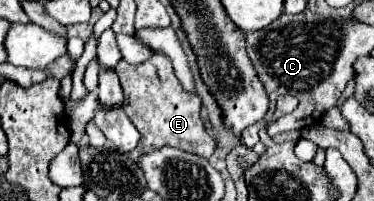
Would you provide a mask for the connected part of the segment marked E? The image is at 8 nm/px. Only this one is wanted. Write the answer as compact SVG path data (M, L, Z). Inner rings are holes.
M154 55L146 63L140 65L128 65L126 61L120 61L116 67L116 75L120 77L122 89L124 89L124 111L134 123L134 127L142 135L142 143L130 153L134 161L138 161L140 155L146 155L150 151L156 151L158 147L176 147L200 157L210 157L216 149L216 143L212 135L208 135L204 121L200 117L202 101L200 97L186 93L180 85L180 81L174 75L172 63L164 55Z

